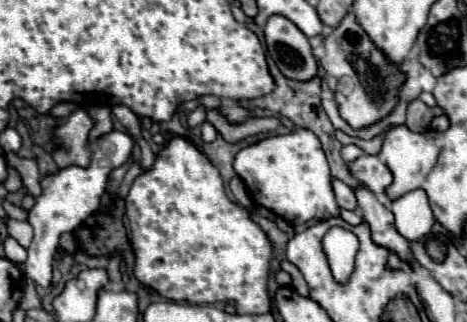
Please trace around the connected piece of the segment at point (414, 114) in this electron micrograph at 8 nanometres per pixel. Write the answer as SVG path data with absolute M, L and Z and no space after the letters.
M420 99L412 101L410 107L408 107L408 121L406 121L406 127L414 133L424 133L430 129L430 121L436 117L436 115L442 115L442 111L438 107L428 107L424 105Z

